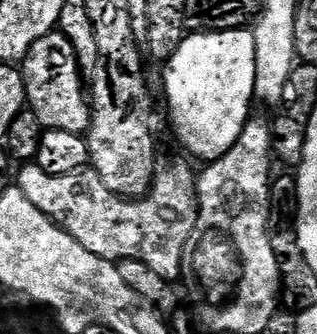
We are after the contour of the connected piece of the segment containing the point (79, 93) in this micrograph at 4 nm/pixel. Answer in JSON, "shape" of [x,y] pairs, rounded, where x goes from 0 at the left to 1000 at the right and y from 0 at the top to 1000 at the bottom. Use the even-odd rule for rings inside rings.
{"shape":[[[177,93],[117,117],[69,177],[66,216],[85,287],[82,323],[129,356],[139,386],[271,401],[287,374],[281,278],[268,263],[268,234],[249,213],[230,129],[218,129],[199,99]]]}

